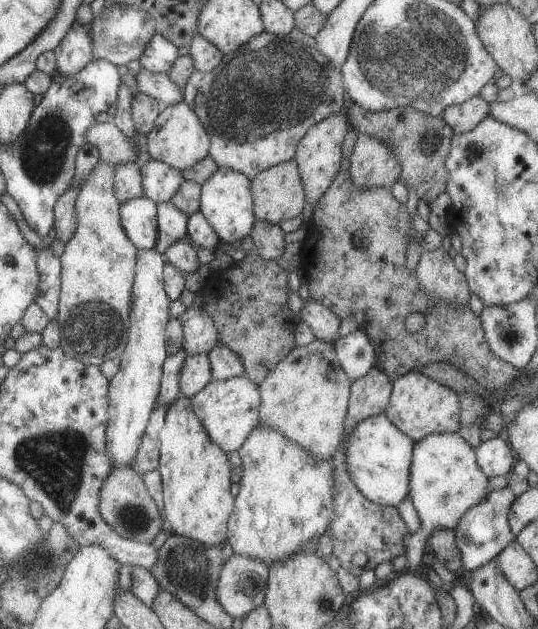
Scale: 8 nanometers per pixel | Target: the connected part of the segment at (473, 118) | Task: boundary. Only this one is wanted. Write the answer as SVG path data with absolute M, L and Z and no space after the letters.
M476 94L464 103L444 108L440 117L450 126L454 134L461 134L474 129L488 115L489 103Z

